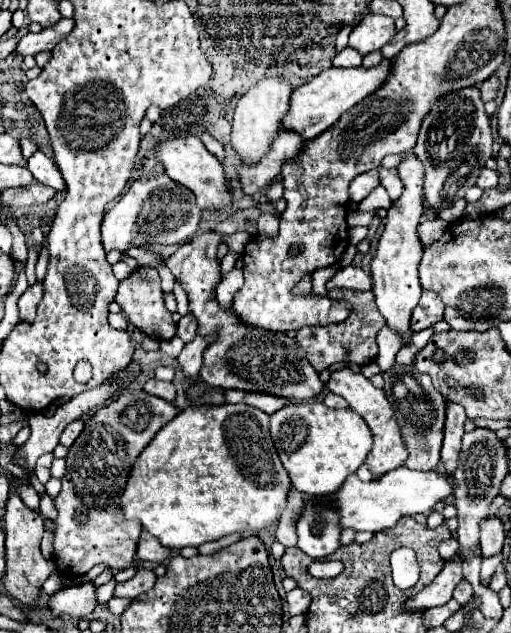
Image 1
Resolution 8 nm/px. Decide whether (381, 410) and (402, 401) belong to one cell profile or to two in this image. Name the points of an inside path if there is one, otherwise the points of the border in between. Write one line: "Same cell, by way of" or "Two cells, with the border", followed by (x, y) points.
Two cells, with the border (383, 388), (387, 399), (394, 407), (402, 440), (408, 451), (408, 457), (404, 466)

